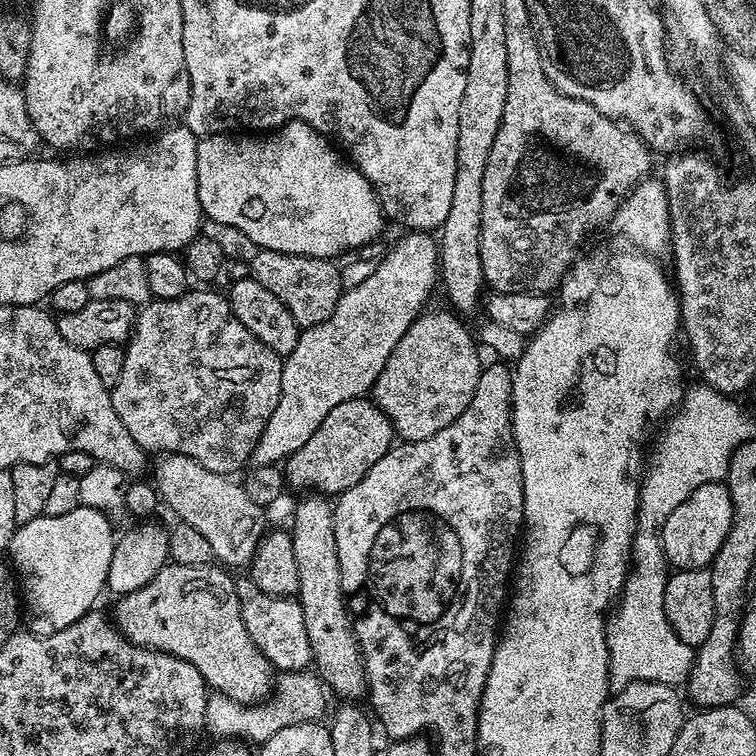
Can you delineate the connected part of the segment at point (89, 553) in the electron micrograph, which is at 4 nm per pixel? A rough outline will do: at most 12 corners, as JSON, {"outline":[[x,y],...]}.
{"outline":[[81,506],[17,527],[6,552],[27,631],[97,607],[116,545]]}

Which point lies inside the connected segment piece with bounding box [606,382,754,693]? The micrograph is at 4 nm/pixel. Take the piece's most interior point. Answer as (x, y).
(695, 449)

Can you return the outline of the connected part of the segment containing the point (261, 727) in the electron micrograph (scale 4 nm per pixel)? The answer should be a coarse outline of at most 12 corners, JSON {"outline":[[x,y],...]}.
{"outline":[[286,672],[258,704],[209,695],[216,738],[263,742],[286,726],[323,721],[326,685]]}

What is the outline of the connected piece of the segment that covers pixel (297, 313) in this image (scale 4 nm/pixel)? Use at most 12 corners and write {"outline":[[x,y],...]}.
{"outline":[[265,248],[250,256],[302,330],[334,314],[345,288],[332,260]]}

